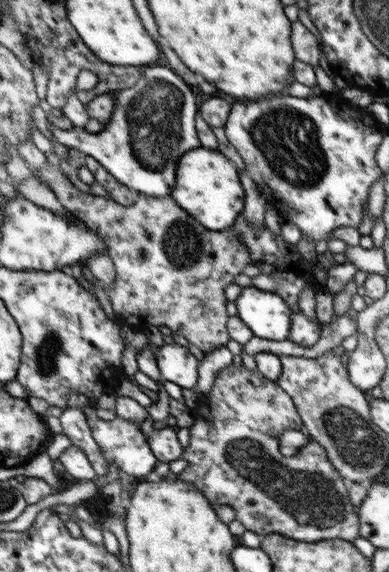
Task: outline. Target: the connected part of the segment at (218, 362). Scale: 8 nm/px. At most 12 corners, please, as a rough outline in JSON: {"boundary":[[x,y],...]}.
{"boundary":[[220,346],[199,362],[193,388],[210,394],[216,374],[233,364],[234,354]]}

